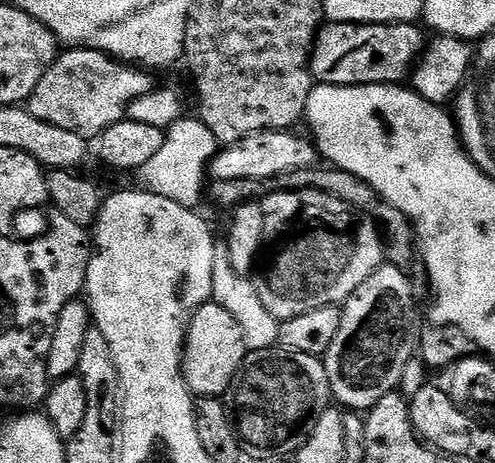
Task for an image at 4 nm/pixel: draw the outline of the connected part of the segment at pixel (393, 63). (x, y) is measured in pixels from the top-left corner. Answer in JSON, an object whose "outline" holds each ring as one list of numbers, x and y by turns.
{"outline":[[325,21,312,42,308,68,321,86,390,86,411,75,426,45,416,22]]}

